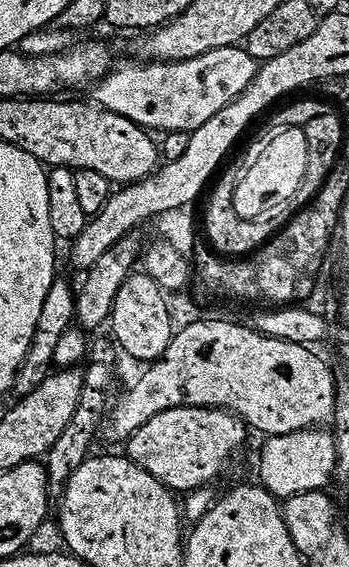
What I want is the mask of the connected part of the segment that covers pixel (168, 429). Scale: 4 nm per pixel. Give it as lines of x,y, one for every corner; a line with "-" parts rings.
182,409
177,415
174,420
165,414
155,416
127,440
126,455
171,492
186,493
186,483
210,475
210,467
226,451
237,452
241,448
248,427
242,419
221,409

